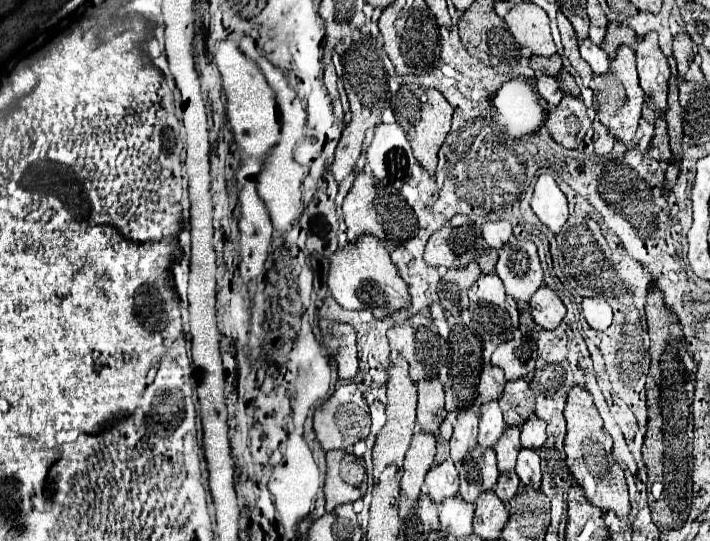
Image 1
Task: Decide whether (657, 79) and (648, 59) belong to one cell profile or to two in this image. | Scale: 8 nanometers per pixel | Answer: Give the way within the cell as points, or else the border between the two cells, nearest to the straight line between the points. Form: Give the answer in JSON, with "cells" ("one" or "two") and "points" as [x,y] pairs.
{"cells":"one","points":[[654,71]]}

